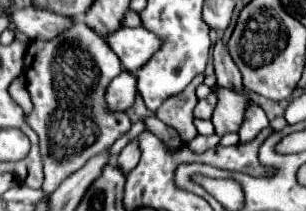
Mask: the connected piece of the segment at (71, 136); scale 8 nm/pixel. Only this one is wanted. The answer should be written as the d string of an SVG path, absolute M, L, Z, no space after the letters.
M71 17L71 27L65 29L61 35L49 41L31 41L27 45L25 53L25 79L27 79L27 91L33 101L33 111L25 117L25 123L39 135L39 151L43 159L43 191L53 193L61 181L65 181L71 173L81 169L87 159L93 155L109 149L127 129L131 127L131 121L127 113L123 111L107 111L107 83L115 79L123 71L119 57L107 47L107 41L99 37L95 31L91 31L85 21Z

